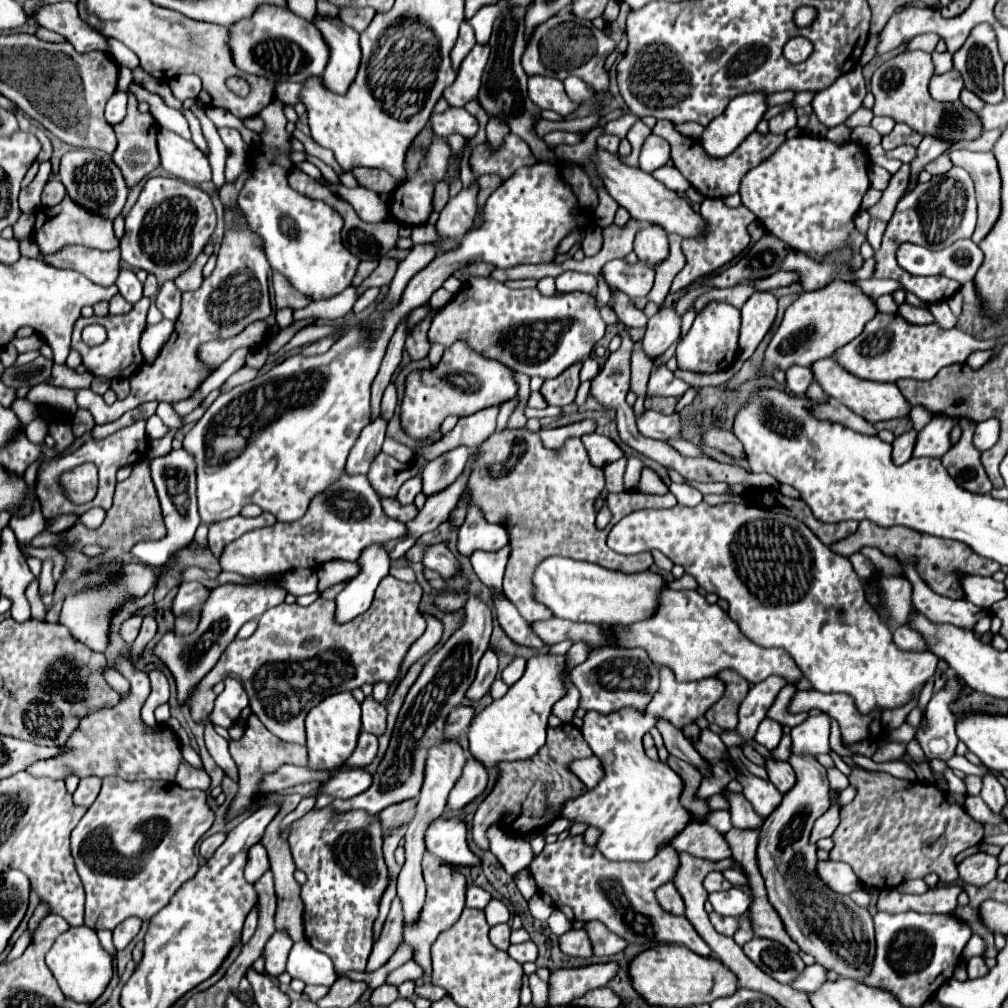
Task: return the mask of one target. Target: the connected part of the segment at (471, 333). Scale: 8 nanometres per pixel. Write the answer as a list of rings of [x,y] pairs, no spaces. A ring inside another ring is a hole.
[[[471,277],[469,287],[453,297],[433,319],[429,329],[429,341],[437,341],[449,347],[455,339],[465,339],[477,353],[505,363],[517,373],[529,377],[555,379],[567,367],[577,361],[585,361],[595,345],[605,335],[605,323],[595,307],[595,299],[587,293],[569,293],[563,297],[543,297],[537,289],[509,289],[491,277]]]

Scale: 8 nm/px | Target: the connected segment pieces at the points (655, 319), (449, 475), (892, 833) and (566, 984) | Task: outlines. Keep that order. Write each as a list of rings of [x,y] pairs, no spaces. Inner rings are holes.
[[[661,307],[659,313],[653,315],[647,323],[647,331],[641,341],[643,353],[651,361],[663,355],[669,349],[669,345],[679,337],[679,331],[681,331],[681,319],[675,313],[675,309]]]
[[[463,445],[441,455],[435,457],[433,461],[427,463],[425,471],[423,471],[423,493],[429,497],[441,489],[445,489],[447,485],[451,485],[463,471],[465,463],[469,457],[469,449],[465,449]]]
[[[851,767],[849,781],[857,789],[857,797],[841,807],[841,823],[833,833],[835,845],[829,859],[851,865],[865,887],[893,889],[903,881],[923,879],[929,873],[937,873],[949,885],[957,879],[955,857],[983,839],[983,823],[975,821],[963,805],[949,803],[947,791],[937,789],[935,783],[907,781],[861,767]],[[931,837],[945,837],[945,849],[937,859],[923,855],[923,845]]]
[[[595,963],[573,969],[557,969],[549,977],[547,1007],[569,1005],[591,989],[605,987],[619,971],[619,963]]]

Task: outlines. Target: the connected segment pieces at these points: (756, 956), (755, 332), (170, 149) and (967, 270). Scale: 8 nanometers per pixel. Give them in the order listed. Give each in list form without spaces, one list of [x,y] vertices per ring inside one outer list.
[[[755,937],[743,945],[743,951],[759,969],[763,969],[779,983],[789,983],[789,979],[799,977],[799,973],[803,973],[805,969],[803,959],[777,941]]]
[[[753,293],[741,309],[741,337],[739,359],[745,361],[753,355],[757,345],[771,329],[777,315],[777,297],[773,293]]]
[[[161,129],[157,135],[161,167],[177,179],[187,183],[211,181],[211,167],[203,151],[195,147],[193,141],[179,137],[173,131]]]
[[[959,239],[941,251],[905,243],[897,251],[897,261],[913,275],[945,275],[963,285],[981,267],[983,251],[971,239]]]

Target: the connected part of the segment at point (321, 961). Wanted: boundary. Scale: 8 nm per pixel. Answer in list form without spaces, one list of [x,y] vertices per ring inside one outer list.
[[[305,939],[293,945],[287,959],[287,973],[307,985],[333,985],[337,979],[331,959],[307,945]]]

